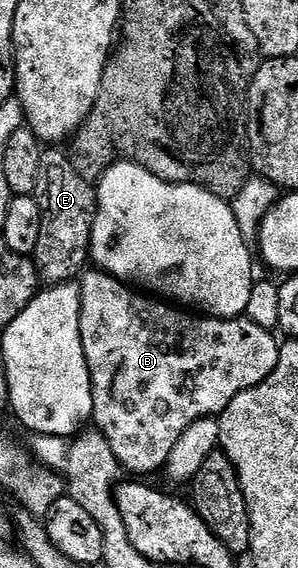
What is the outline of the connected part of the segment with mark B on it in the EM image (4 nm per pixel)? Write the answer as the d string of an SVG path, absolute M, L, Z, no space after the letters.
M98 270L84 271L78 277L77 283L80 290L81 346L84 347L84 354L88 362L88 370L92 382L93 423L95 422L94 427L97 431L107 439L109 446L113 450L113 454L117 458L119 467L124 473L131 472L127 474L134 474L139 478L147 478L150 472L155 472L158 468L160 471L166 465L167 458L173 450L173 446L177 446L177 438L181 438L181 434L192 422L218 417L227 408L227 403L230 400L237 398L237 394L241 394L245 390L249 390L253 386L265 382L265 378L269 378L269 374L273 374L273 370L277 366L279 349L281 347L280 341L275 341L271 337L274 335L268 329L258 328L252 320L246 318L216 320L213 316L192 314L190 311L180 310L178 307L172 306L162 299L152 298L150 295L124 284L116 276L110 276L107 272L100 272Z

